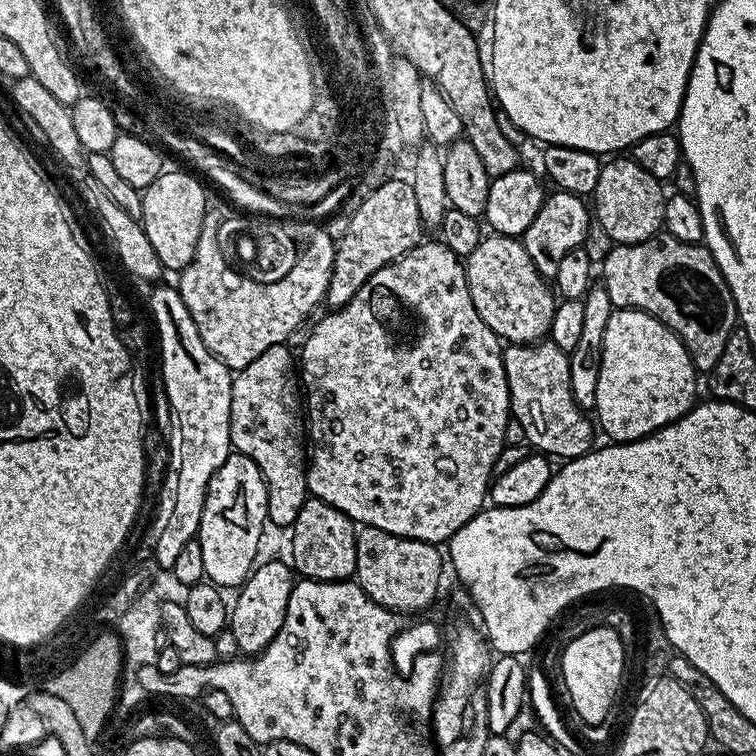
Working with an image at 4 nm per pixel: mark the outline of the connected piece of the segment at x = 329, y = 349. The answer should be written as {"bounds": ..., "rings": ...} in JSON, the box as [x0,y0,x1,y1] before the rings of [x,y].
{"bounds":[298,242,510,546],"rings":[[[421,242],[417,244],[405,256],[400,257],[400,259],[392,264],[388,264],[382,270],[378,270],[378,274],[371,276],[362,286],[362,290],[358,290],[358,294],[354,294],[354,298],[350,298],[348,304],[343,304],[342,307],[329,311],[327,313],[329,316],[322,317],[317,324],[313,323],[311,325],[312,333],[310,334],[310,338],[306,338],[306,346],[298,349],[298,368],[302,373],[302,388],[306,393],[306,424],[310,429],[310,463],[307,465],[309,493],[315,499],[326,502],[338,510],[342,510],[357,525],[386,530],[395,536],[410,538],[411,540],[421,540],[427,544],[440,546],[451,540],[455,532],[462,530],[462,526],[466,526],[466,522],[470,522],[470,518],[474,518],[477,512],[485,507],[486,501],[490,496],[490,485],[494,479],[495,463],[498,461],[499,452],[505,447],[504,439],[506,438],[506,426],[510,419],[510,409],[508,407],[508,383],[506,382],[506,366],[504,365],[502,341],[499,336],[494,334],[494,330],[490,330],[490,326],[486,326],[486,322],[482,322],[478,310],[474,310],[474,298],[470,298],[468,279],[464,273],[464,264],[461,257],[453,254],[443,242],[435,243],[427,244],[427,242]]]}

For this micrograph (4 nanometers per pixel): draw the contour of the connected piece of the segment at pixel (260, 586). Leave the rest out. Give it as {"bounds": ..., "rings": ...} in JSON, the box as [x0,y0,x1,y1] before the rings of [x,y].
{"bounds":[230,560,294,657],"rings":[[[268,560],[257,563],[248,579],[240,585],[235,593],[236,601],[230,604],[230,627],[234,639],[238,641],[240,652],[245,657],[256,655],[270,644],[274,634],[282,630],[282,622],[286,618],[286,606],[290,602],[294,569],[291,563],[280,560]]]}

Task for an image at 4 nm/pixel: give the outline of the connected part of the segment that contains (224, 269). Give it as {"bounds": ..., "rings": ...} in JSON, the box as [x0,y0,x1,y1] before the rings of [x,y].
{"bounds":[178,206,336,370],"rings":[[[216,206],[209,207],[208,213],[202,222],[202,234],[198,238],[198,250],[194,250],[194,258],[187,268],[179,273],[178,287],[182,302],[186,302],[186,310],[190,310],[190,318],[194,318],[194,326],[198,326],[198,334],[202,334],[202,342],[225,364],[230,370],[239,370],[250,366],[258,354],[270,350],[270,346],[278,346],[285,343],[292,331],[299,324],[305,323],[308,315],[315,310],[327,297],[330,274],[336,257],[336,244],[328,237],[327,231],[320,233],[309,242],[296,257],[296,261],[290,265],[287,272],[278,282],[258,282],[236,271],[233,265],[228,263],[222,247],[222,223],[220,224],[220,212]]]}

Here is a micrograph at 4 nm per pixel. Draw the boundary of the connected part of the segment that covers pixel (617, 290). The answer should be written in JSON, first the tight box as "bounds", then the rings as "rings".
{"bounds":[602,231,738,374],"rings":[[[661,231],[637,244],[616,244],[604,256],[602,283],[606,294],[610,294],[613,309],[645,312],[668,327],[684,343],[693,366],[700,374],[710,374],[714,366],[718,366],[718,358],[722,358],[722,349],[726,347],[726,338],[730,338],[732,331],[738,327],[736,303],[730,286],[703,243],[682,242]]]}

